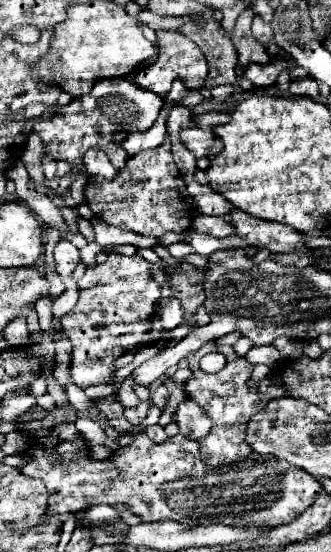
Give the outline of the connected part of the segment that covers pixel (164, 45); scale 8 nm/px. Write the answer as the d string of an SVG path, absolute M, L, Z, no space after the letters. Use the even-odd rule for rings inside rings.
M156 30L156 38L158 38L158 58L156 58L156 62L142 68L136 74L134 82L140 88L150 90L150 92L154 92L158 96L166 96L176 78L180 78L188 88L200 88L204 78L206 78L206 72L208 72L206 58L200 52L200 48L190 38L186 38L184 34L172 32L172 30Z

